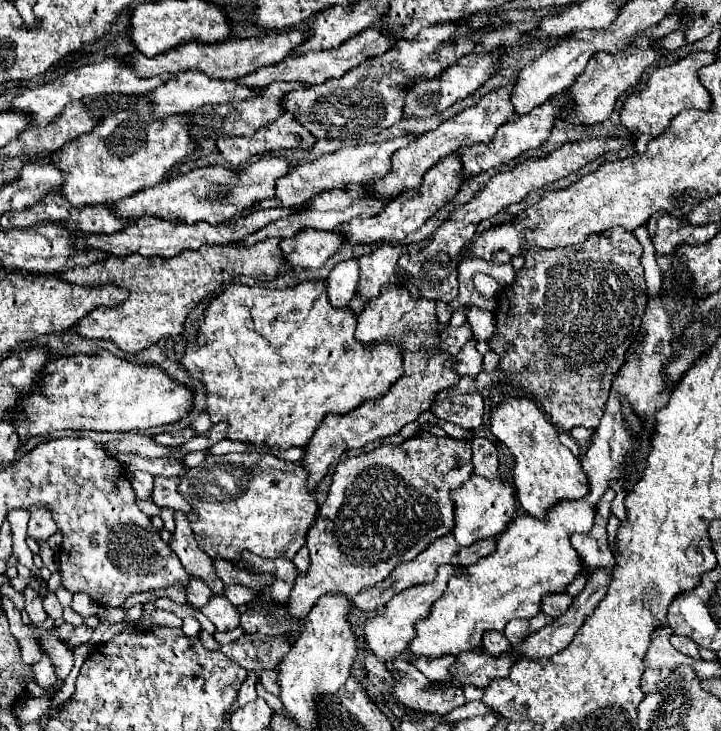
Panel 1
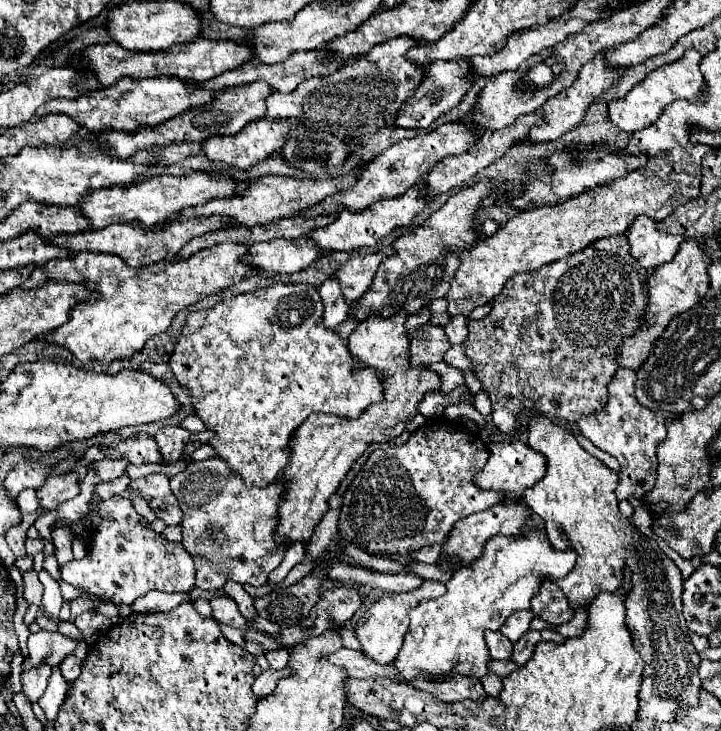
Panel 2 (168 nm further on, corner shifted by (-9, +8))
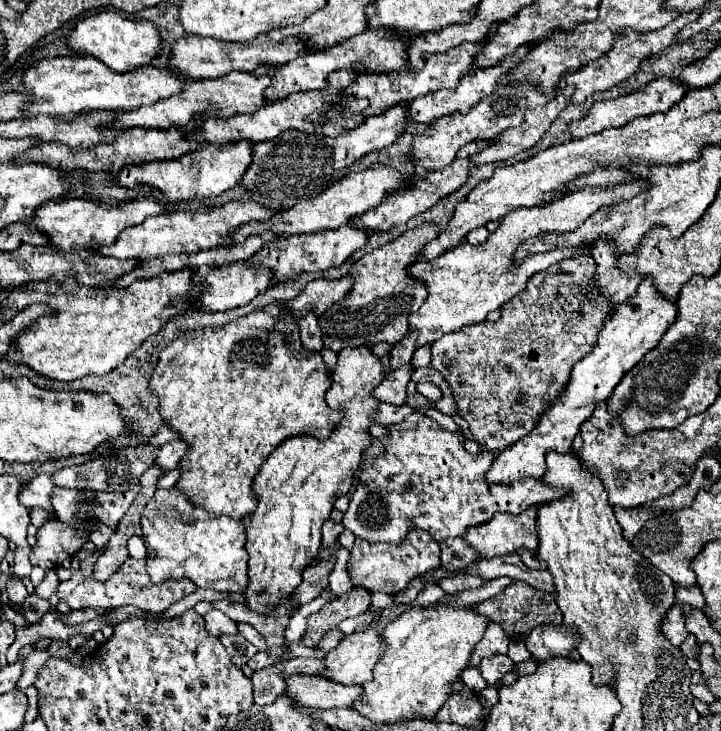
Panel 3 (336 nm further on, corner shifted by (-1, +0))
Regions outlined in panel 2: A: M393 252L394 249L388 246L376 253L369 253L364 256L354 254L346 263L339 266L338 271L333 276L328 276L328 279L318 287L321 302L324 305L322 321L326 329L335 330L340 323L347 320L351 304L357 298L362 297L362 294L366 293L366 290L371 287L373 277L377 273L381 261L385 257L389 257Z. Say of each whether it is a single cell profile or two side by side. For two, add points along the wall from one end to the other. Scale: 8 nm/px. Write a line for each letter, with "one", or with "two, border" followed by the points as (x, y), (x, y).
A: two, border (331, 276), (339, 282), (341, 295), (351, 303)

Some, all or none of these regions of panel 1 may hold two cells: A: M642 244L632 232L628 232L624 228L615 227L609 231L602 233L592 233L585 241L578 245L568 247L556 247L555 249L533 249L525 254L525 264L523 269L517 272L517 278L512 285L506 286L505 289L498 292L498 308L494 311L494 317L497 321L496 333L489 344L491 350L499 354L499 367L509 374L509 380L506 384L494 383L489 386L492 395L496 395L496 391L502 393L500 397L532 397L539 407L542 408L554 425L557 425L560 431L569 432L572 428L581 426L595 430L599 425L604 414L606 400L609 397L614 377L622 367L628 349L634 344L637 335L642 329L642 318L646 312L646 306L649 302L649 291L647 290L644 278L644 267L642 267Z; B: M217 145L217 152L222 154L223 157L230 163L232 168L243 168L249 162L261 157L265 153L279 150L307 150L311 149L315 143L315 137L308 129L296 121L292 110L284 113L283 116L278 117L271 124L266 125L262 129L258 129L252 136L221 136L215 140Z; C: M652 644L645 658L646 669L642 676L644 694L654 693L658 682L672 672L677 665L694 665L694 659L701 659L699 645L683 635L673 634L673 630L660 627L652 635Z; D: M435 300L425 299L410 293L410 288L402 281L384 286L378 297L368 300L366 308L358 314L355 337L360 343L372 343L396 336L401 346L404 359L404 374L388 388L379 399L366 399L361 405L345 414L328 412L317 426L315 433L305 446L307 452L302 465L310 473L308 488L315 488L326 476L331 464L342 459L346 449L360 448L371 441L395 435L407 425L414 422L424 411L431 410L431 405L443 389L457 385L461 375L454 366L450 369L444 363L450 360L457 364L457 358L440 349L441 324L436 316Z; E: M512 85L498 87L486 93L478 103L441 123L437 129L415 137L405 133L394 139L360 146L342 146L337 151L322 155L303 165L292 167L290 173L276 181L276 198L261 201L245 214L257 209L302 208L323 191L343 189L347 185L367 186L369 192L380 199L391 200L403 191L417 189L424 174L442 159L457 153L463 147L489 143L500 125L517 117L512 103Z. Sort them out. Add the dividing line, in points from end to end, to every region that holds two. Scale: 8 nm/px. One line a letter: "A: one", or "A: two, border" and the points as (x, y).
A: one
B: one
C: two, border (673, 634), (669, 637), (669, 642), (693, 659)
D: one
E: two, border (415, 137), (409, 144), (398, 148), (391, 155), (388, 171), (367, 186)

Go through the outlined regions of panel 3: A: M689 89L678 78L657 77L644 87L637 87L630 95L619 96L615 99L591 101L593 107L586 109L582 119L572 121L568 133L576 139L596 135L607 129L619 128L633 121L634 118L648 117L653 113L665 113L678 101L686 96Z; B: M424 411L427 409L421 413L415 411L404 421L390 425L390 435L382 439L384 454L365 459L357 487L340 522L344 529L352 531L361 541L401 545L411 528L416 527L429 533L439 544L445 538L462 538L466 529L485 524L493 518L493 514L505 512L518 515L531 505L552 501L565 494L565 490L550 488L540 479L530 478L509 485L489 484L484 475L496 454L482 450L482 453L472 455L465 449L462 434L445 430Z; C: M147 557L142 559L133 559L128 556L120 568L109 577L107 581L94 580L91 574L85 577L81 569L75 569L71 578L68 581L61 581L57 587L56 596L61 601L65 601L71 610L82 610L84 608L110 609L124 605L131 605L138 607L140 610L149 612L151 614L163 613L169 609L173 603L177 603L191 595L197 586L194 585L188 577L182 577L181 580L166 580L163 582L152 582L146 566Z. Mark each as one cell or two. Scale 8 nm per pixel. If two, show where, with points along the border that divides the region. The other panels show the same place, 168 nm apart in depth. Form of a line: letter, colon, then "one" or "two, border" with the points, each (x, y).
A: one
B: one
C: one

